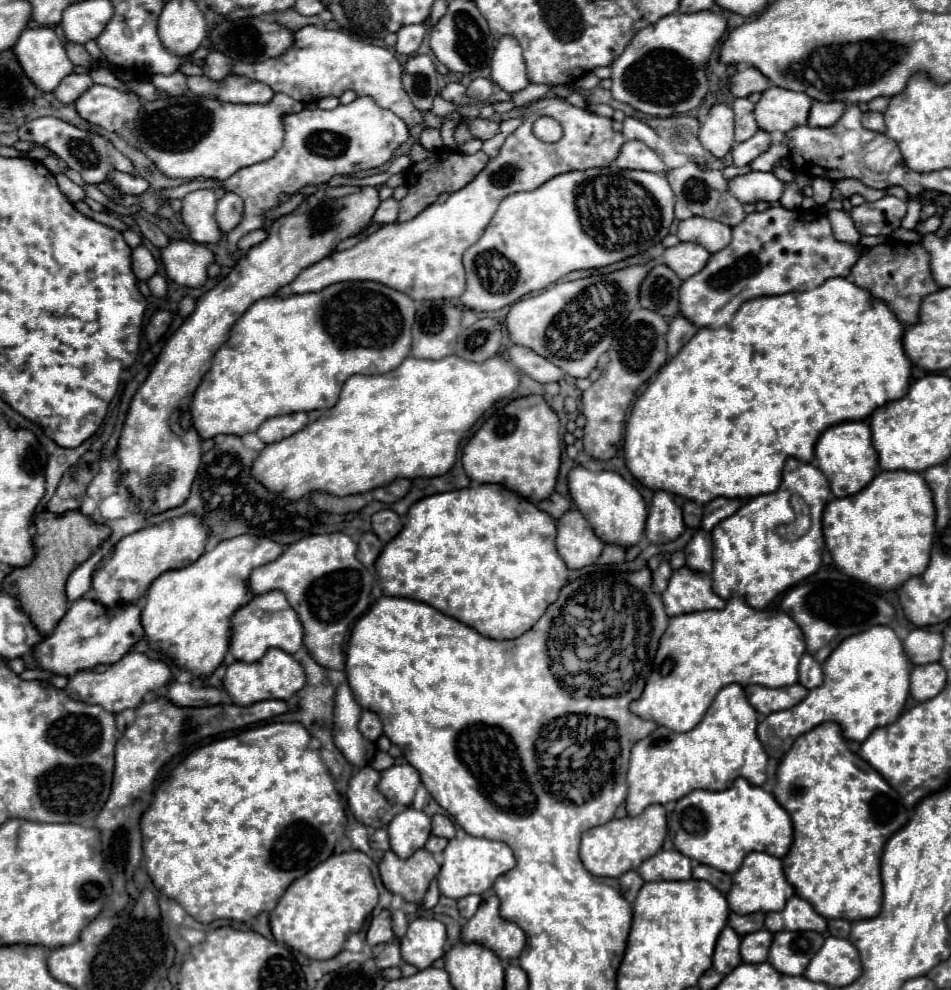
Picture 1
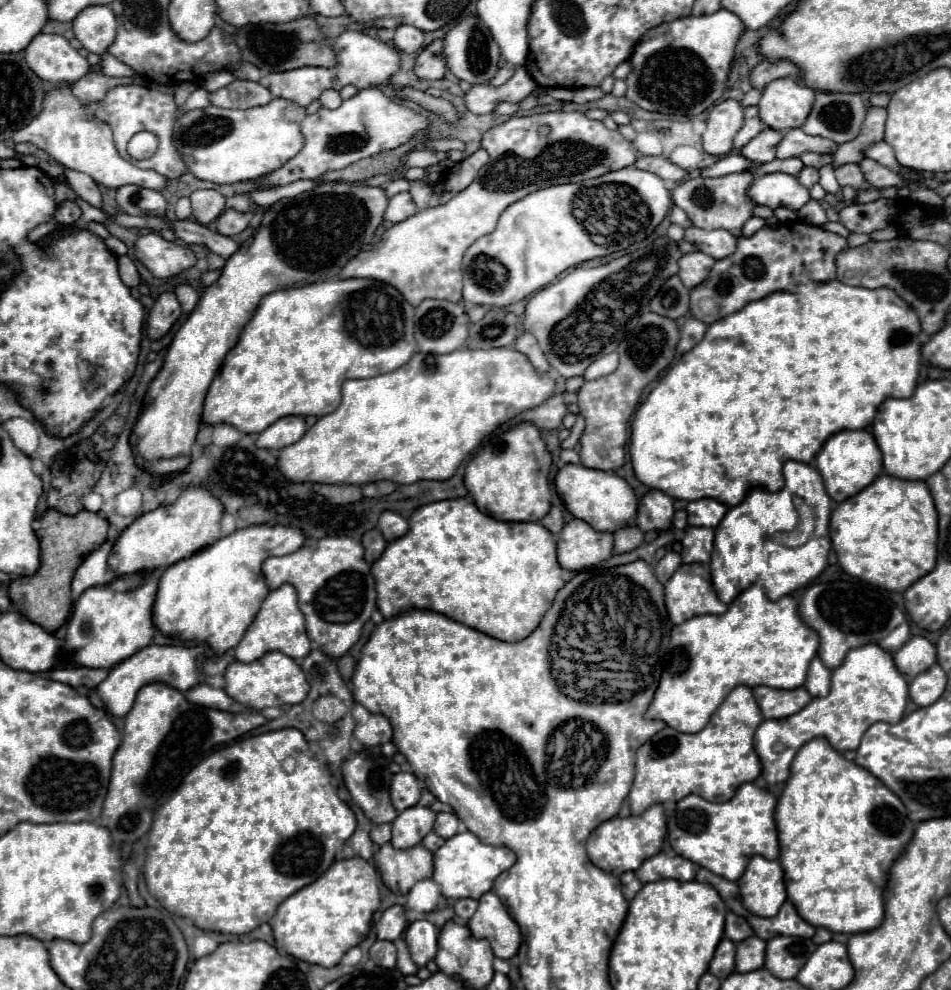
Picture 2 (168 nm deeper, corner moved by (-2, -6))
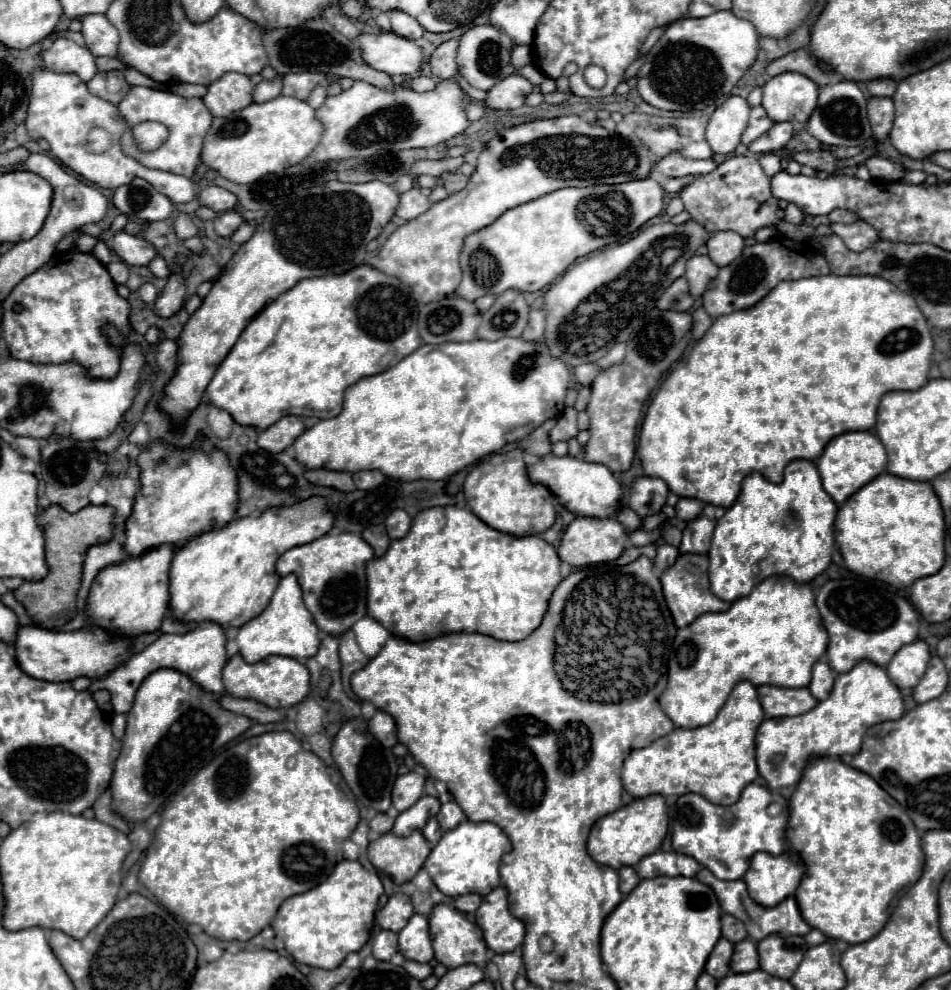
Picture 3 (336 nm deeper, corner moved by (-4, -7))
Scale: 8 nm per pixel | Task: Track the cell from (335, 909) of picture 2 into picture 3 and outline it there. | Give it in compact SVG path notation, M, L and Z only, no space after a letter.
M341 860L331 876L309 892L287 898L271 922L275 936L283 940L285 950L295 962L313 968L333 970L347 954L359 952L369 940L383 884L377 874L365 870L359 862Z

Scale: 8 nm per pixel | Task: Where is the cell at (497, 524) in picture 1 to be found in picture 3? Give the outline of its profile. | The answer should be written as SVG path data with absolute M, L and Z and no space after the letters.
M443 506L443 508L427 508L421 510L411 526L411 532L401 538L401 540L393 540L389 550L381 556L381 558L373 558L367 562L367 614L377 620L383 628L387 628L393 636L397 638L405 638L409 642L423 642L429 638L437 638L441 634L453 634L453 632L479 632L497 640L509 640L509 642L517 642L527 638L543 620L547 606L549 606L549 598L553 594L553 590L557 588L557 584L563 580L559 574L559 556L555 552L555 548L551 544L547 544L541 536L525 536L525 538L515 538L503 532L497 532L493 528L489 528L487 524L483 524L471 510L467 508L457 508L457 506Z

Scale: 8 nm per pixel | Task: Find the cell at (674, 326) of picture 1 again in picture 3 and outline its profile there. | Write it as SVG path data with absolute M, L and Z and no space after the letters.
M697 308L695 312L693 312L693 330L691 330L691 336L695 338L695 340L699 340L705 332L707 332L707 328L713 324L713 318L703 310L703 308Z

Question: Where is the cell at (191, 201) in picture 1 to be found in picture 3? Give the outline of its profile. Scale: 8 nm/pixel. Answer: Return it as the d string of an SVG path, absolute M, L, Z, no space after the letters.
M207 186L201 194L199 194L199 200L213 208L215 212L227 212L227 210L233 210L237 206L237 196L231 194L229 190L225 188L219 188L219 186Z

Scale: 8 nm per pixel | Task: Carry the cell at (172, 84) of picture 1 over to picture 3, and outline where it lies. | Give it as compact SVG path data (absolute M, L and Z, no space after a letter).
M133 86L131 92L117 104L117 108L119 108L121 116L129 122L129 126L135 126L135 124L147 122L147 120L155 120L155 122L161 122L169 128L167 142L163 142L161 148L151 150L151 152L143 152L141 148L137 148L137 142L131 134L131 128L127 128L127 132L121 138L121 146L123 146L123 152L127 152L127 156L139 160L147 168L165 170L171 174L181 174L181 176L191 178L191 174L199 166L203 138L209 132L211 122L213 122L213 116L209 112L209 108L205 108L201 98L183 98L183 96L167 92L167 90Z

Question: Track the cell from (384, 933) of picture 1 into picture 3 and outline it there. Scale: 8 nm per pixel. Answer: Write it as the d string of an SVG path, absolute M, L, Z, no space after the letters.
M393 894L389 896L389 902L377 912L375 920L383 930L391 930L391 932L399 932L407 920L413 916L413 906L411 906L411 898L405 894Z

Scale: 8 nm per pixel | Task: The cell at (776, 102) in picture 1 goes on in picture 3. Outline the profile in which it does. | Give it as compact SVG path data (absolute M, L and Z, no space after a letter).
M783 72L763 86L763 108L773 122L803 124L817 106L819 86L799 72Z

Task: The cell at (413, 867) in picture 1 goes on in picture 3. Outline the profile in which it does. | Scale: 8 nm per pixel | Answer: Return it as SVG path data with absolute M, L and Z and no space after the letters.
M413 830L409 836L395 836L393 832L387 832L369 842L367 852L369 862L377 870L387 874L395 884L405 884L423 866L431 846L423 840L419 830Z

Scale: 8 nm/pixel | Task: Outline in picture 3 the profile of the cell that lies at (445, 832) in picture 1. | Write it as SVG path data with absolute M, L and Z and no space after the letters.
M455 800L443 804L441 810L439 810L439 814L437 814L437 820L439 820L439 824L441 824L443 830L455 828L455 824L459 824L459 820L465 819L466 817L465 814L463 814L463 810L459 808L459 804L457 804Z

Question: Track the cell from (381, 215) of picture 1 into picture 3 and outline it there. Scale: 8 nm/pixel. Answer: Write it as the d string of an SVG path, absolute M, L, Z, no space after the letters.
M415 186L415 188L401 194L401 202L399 202L395 214L403 220L413 220L419 214L427 212L429 208L431 208L431 202L429 202L427 194L419 186Z

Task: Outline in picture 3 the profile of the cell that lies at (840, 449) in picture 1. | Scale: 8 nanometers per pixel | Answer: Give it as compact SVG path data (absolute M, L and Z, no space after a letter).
M845 432L837 438L833 438L821 458L817 460L817 470L823 480L823 488L827 494L837 502L843 504L847 496L855 494L863 484L871 482L875 476L879 476L887 466L887 454L881 444L881 440L871 432Z

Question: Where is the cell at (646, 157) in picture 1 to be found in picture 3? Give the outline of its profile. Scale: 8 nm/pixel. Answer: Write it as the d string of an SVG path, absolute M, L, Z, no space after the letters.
M671 152L669 156L661 158L659 162L655 162L655 170L671 176L671 178L679 178L679 176L687 176L687 174L709 174L717 168L713 158L707 160L691 160L681 156L679 152Z

